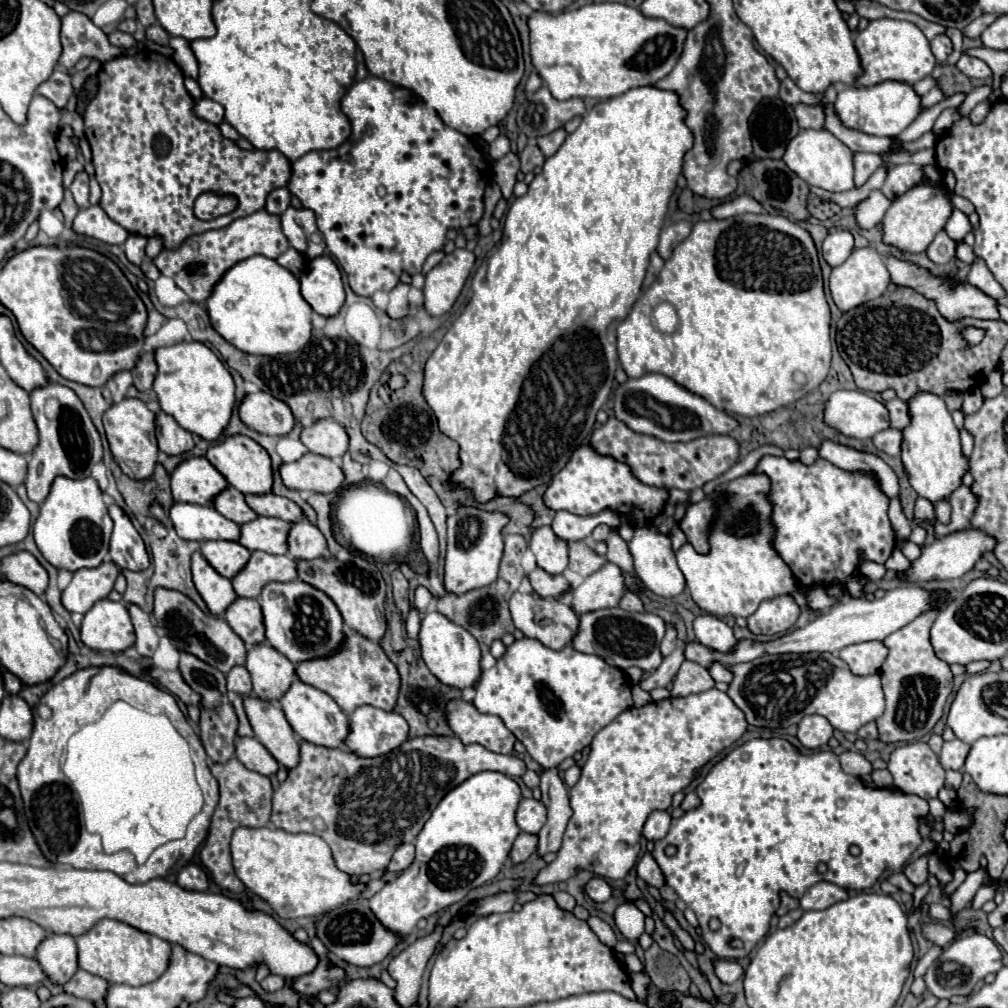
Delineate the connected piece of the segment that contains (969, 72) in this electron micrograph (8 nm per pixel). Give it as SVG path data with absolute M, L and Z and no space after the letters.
M968 54L960 56L960 72L964 72L966 76L972 76L972 78L982 78L982 80L992 76L992 70L988 68L986 62L982 62L974 56L968 56Z

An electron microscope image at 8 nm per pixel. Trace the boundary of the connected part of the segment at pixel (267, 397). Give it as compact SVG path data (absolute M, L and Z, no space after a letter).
M266 392L246 394L238 406L238 414L248 428L260 434L282 436L288 434L294 426L290 408Z

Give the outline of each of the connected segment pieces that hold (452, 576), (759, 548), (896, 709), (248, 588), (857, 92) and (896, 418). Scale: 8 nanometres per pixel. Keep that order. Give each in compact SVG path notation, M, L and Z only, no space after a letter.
M470 506L460 508L448 518L448 552L444 570L444 590L446 594L466 594L468 590L488 586L498 576L498 564L502 558L502 536L500 530L506 526L508 518L500 512L486 512L482 508Z
M746 474L732 482L722 484L720 490L728 496L728 500L720 506L718 520L710 530L710 536L708 536L710 552L706 556L700 556L698 552L694 552L694 548L690 544L684 544L676 552L676 562L686 578L686 586L692 594L692 600L706 614L712 614L716 618L728 618L728 616L748 618L750 614L756 612L756 608L764 600L772 600L776 596L784 596L784 594L790 594L796 590L796 580L792 580L792 572L788 572L788 566L780 560L780 556L776 556L776 552L772 548L774 528L770 522L772 506L766 500L768 488L770 488L770 480L764 474Z
M930 610L884 640L884 646L888 648L888 658L880 668L880 678L886 696L886 710L876 720L880 742L892 744L920 740L922 736L930 734L944 712L946 698L952 692L952 672L948 664L934 656L928 640L928 630L936 616L938 610Z
M252 552L248 564L232 578L232 586L236 590L238 596L244 598L258 598L260 590L264 588L264 584L276 580L276 582L290 582L296 578L296 562L288 556L274 556L274 554L266 554L266 552Z
M886 80L876 86L868 86L868 88L862 88L862 86L842 88L838 92L834 108L840 120L848 128L874 134L874 136L890 136L890 138L898 136L904 128L908 128L916 120L916 116L924 110L920 96L914 92L914 88L898 80Z
M894 398L894 400L888 400L886 402L886 408L890 412L890 422L892 422L892 428L898 428L898 430L904 430L906 426L910 426L910 412L908 412L908 404L900 398Z

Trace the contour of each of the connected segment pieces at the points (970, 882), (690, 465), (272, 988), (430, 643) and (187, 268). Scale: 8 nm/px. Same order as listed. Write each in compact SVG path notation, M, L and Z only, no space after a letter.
M976 870L972 874L968 874L968 878L958 886L958 890L950 896L950 912L956 916L968 902L972 902L976 890L982 886L986 878L984 870Z
M610 416L606 424L594 430L590 438L590 446L604 456L612 456L620 462L626 462L632 468L632 474L648 484L648 486L658 486L658 488L680 488L686 492L692 492L694 488L704 486L706 482L718 478L724 474L732 464L738 462L740 456L740 444L728 436L728 434L712 434L704 438L696 438L690 442L662 442L654 436L648 434L638 434L630 430L622 420L616 416Z
M266 976L262 982L260 982L260 986L264 988L264 990L268 990L268 992L276 992L276 990L280 990L282 986L284 986L286 982L280 978L280 976Z
M426 612L422 618L420 628L420 648L422 648L422 660L426 662L428 670L446 686L464 690L470 686L476 686L480 680L480 646L476 644L476 638L458 624L450 622L440 612Z
M258 210L250 216L236 218L232 224L220 230L208 230L204 234L190 236L178 250L162 250L154 258L154 264L164 276L170 276L192 302L204 302L210 296L214 284L220 280L220 276L238 260L256 254L262 254L266 258L278 258L282 252L286 252L286 248L288 240L280 228L280 216L272 216L266 210Z

